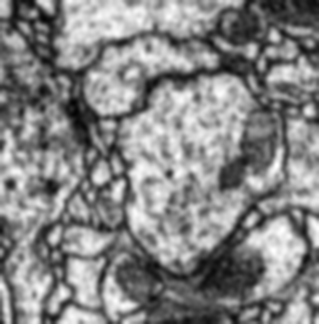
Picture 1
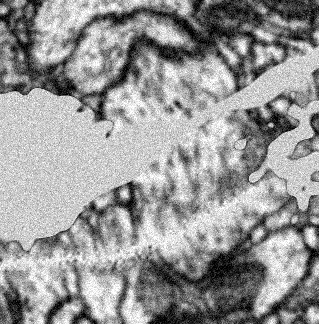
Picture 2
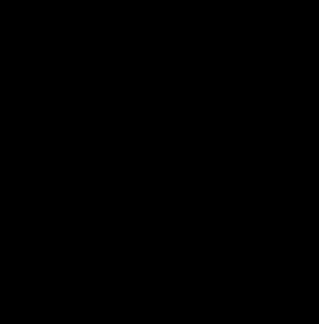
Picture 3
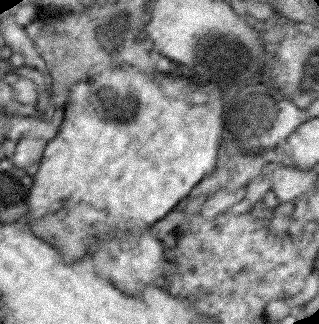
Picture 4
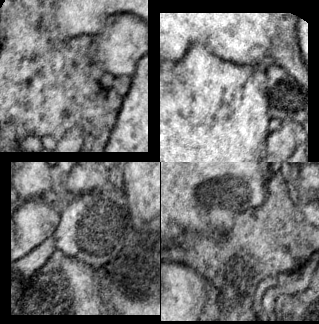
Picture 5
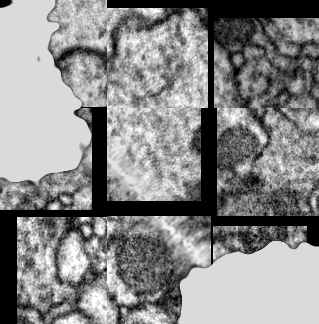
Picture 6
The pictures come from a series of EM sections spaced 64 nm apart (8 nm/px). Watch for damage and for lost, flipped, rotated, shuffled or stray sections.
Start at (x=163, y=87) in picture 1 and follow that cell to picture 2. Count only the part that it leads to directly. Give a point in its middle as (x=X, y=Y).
(x=198, y=167)

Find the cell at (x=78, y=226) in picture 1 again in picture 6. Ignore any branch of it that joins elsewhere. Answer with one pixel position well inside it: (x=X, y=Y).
(x=72, y=263)

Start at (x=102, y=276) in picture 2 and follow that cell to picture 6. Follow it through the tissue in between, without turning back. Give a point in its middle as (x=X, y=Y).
(x=100, y=303)

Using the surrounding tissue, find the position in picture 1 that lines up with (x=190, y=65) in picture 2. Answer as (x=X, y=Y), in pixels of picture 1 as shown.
(x=204, y=77)

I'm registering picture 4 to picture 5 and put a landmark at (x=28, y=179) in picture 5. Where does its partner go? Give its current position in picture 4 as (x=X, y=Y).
(x=302, y=186)

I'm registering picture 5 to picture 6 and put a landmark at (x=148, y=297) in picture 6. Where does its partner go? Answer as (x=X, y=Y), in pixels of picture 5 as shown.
(x=86, y=257)

